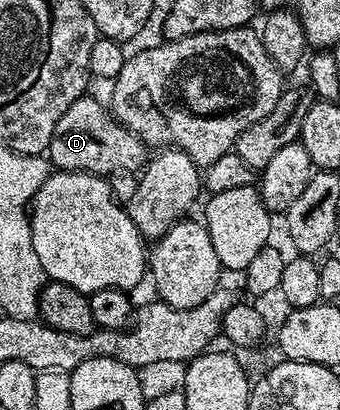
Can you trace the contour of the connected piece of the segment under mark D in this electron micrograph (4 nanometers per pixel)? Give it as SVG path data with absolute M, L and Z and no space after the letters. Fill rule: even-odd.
M91 97L73 100L73 104L69 104L69 112L57 120L57 128L53 128L53 140L49 140L45 151L50 165L56 171L84 170L87 174L100 176L110 176L122 170L142 171L149 161L149 147L138 134L126 130L104 103L102 106Z

